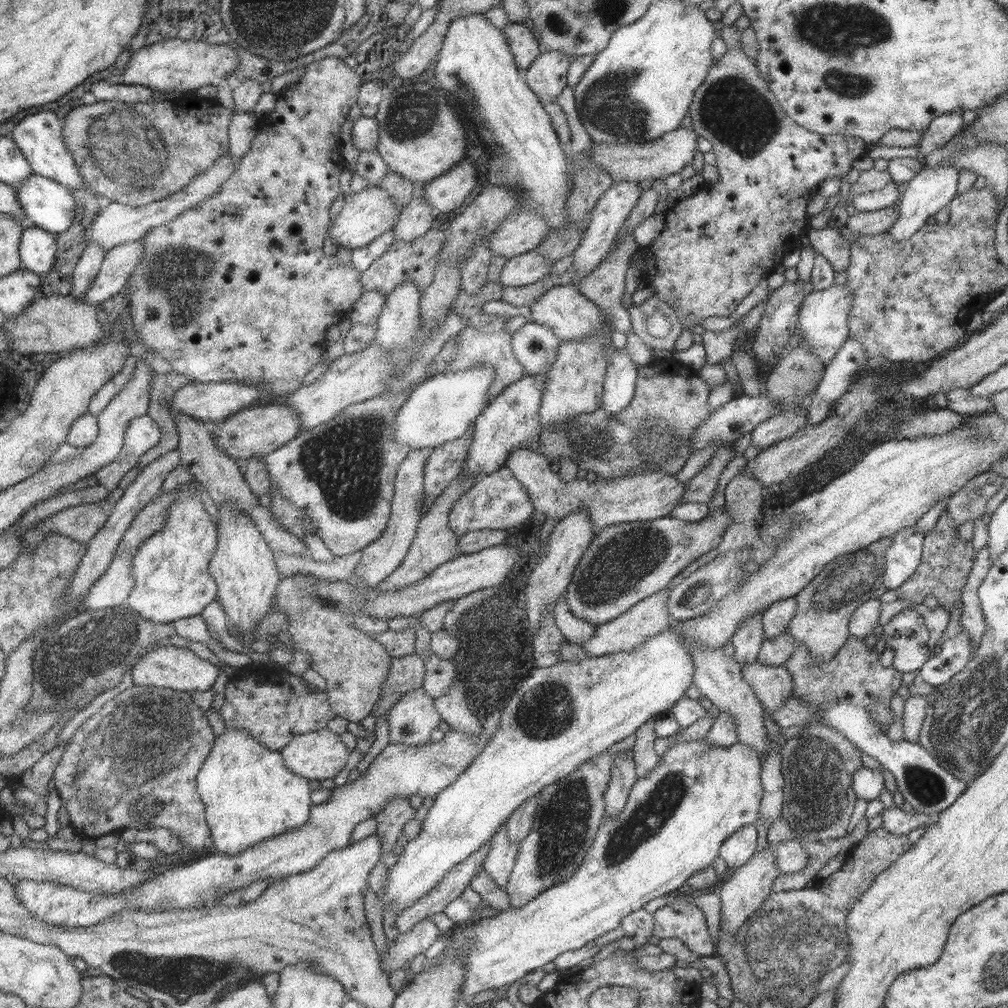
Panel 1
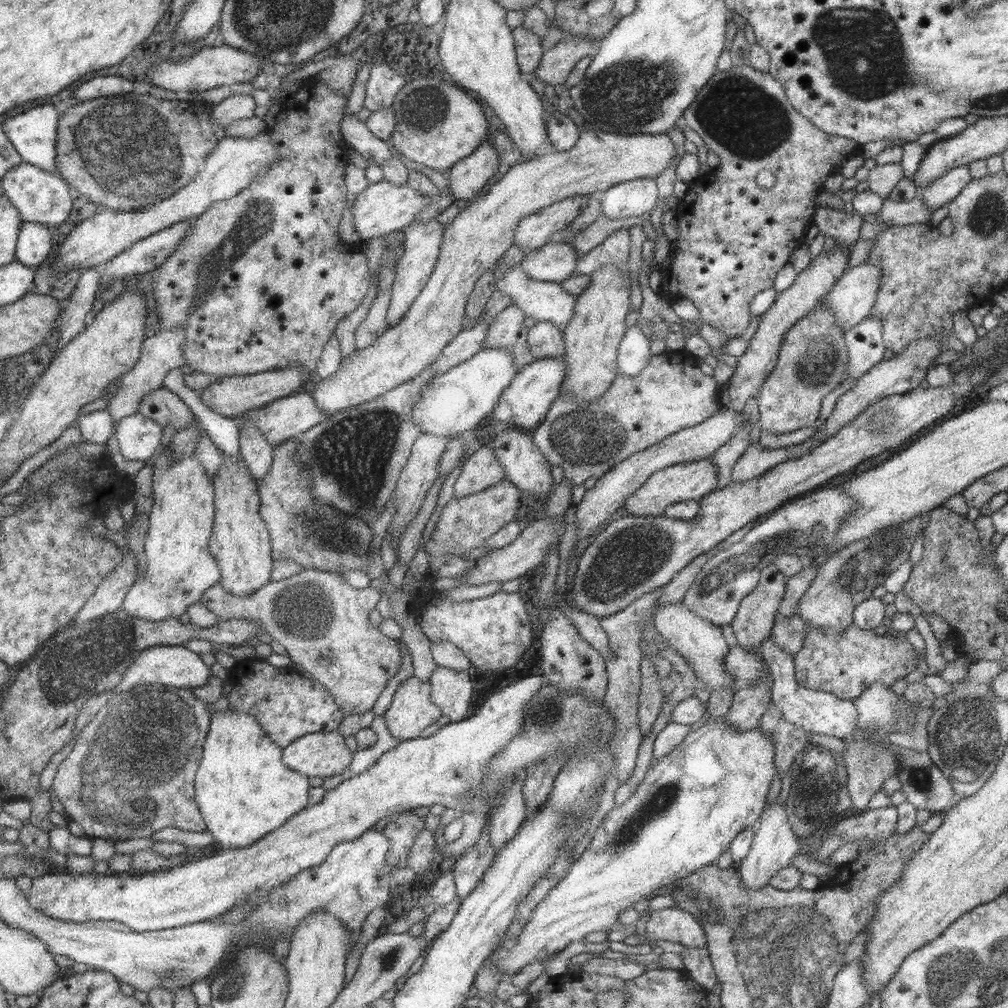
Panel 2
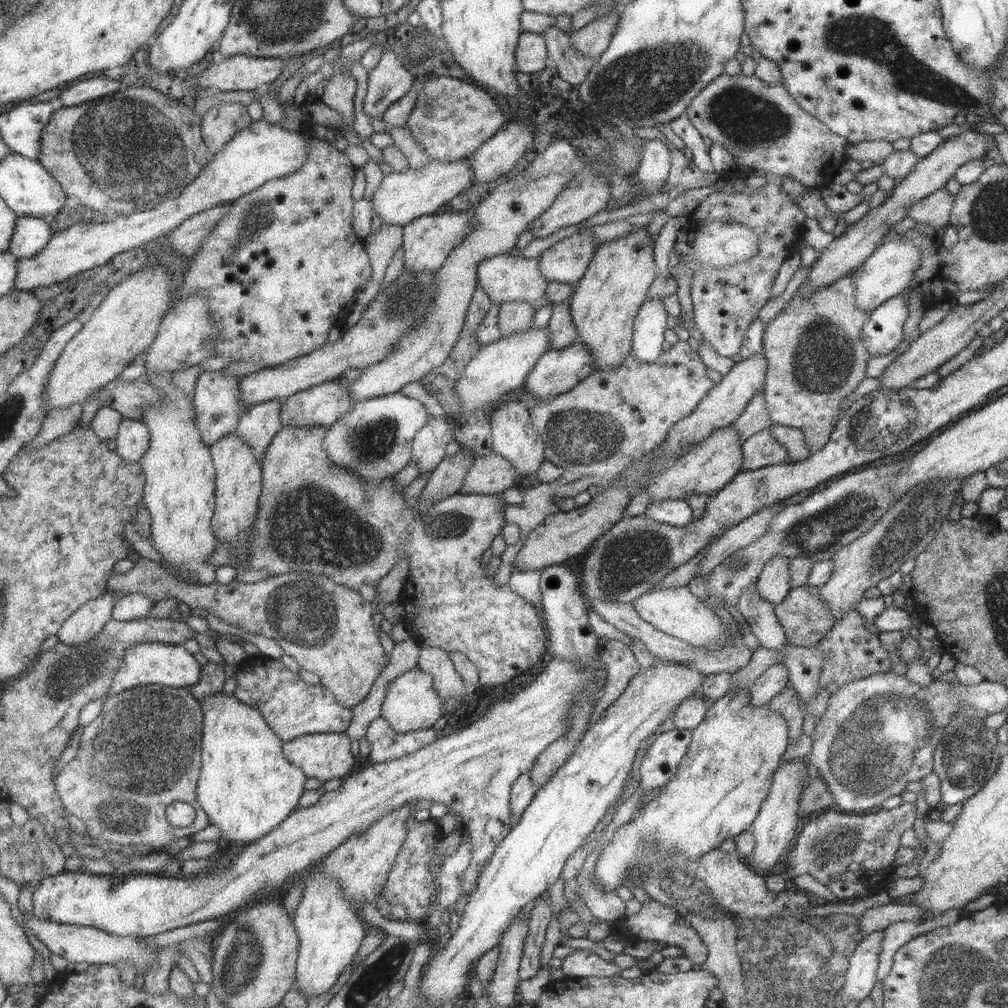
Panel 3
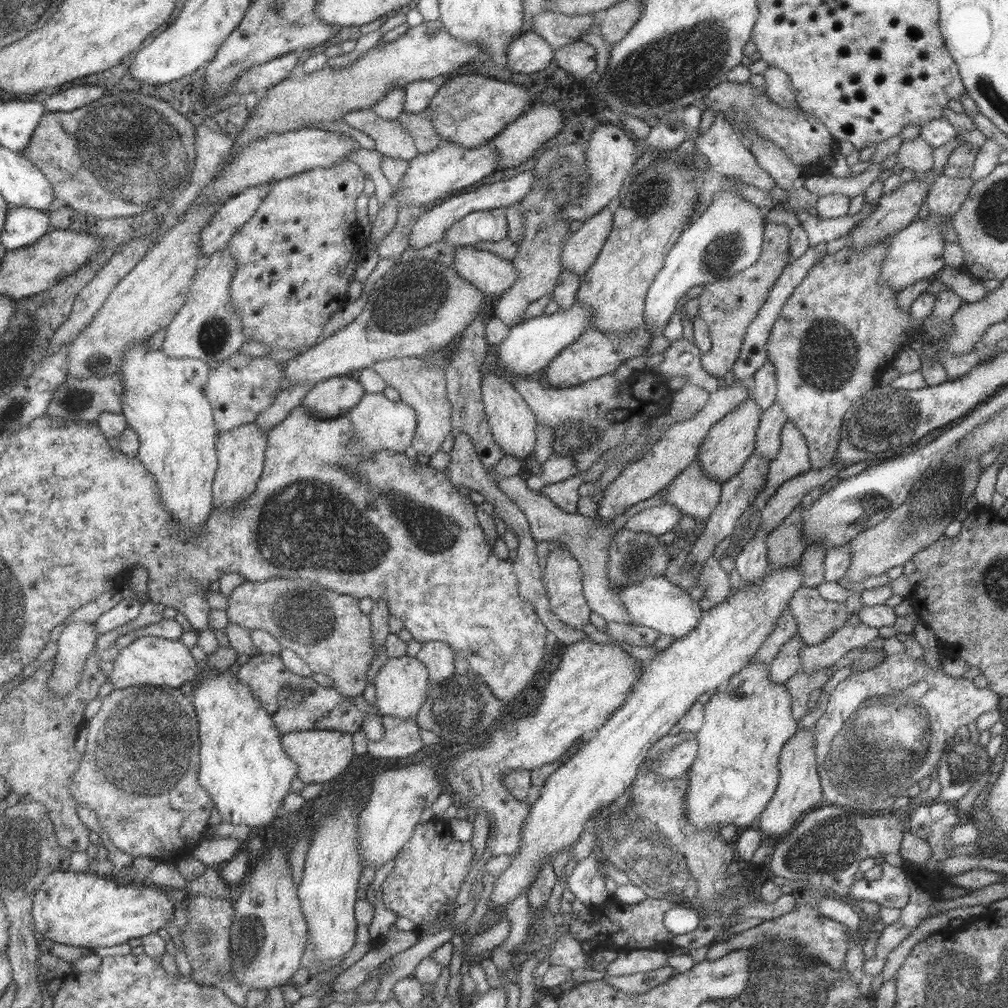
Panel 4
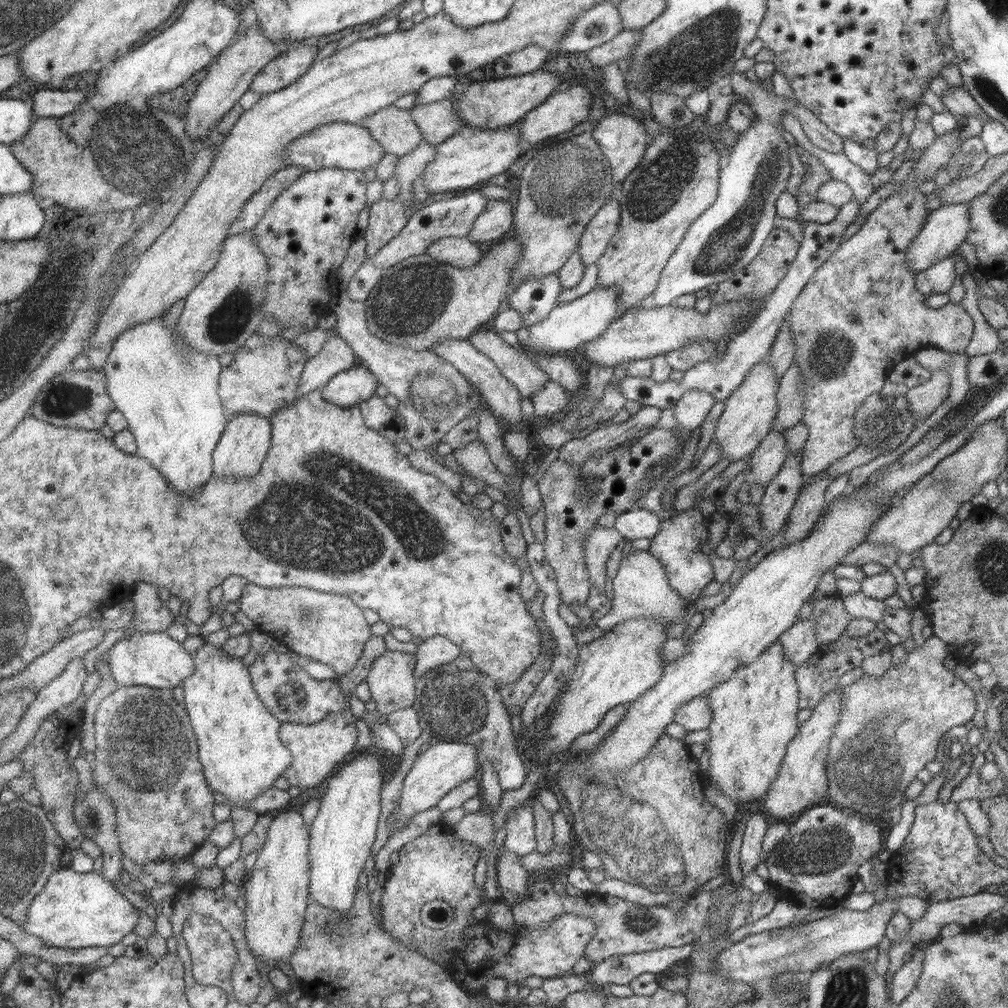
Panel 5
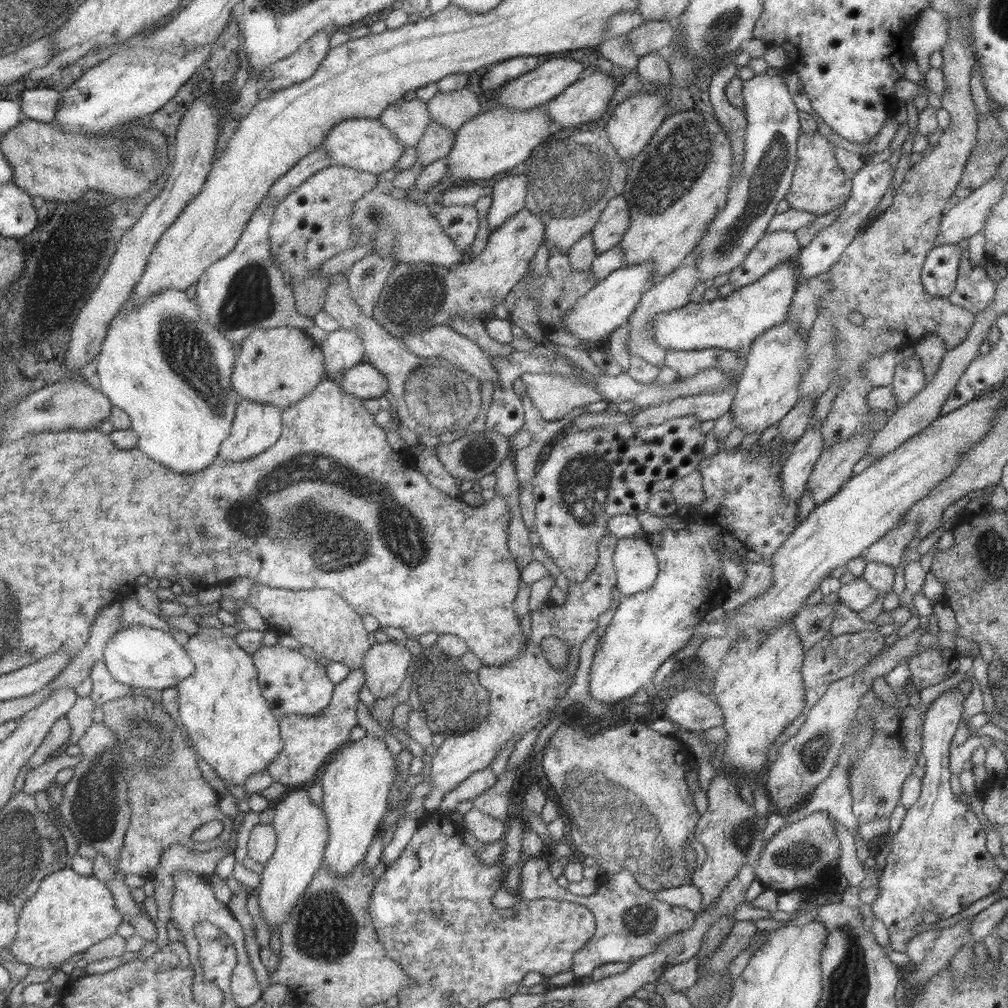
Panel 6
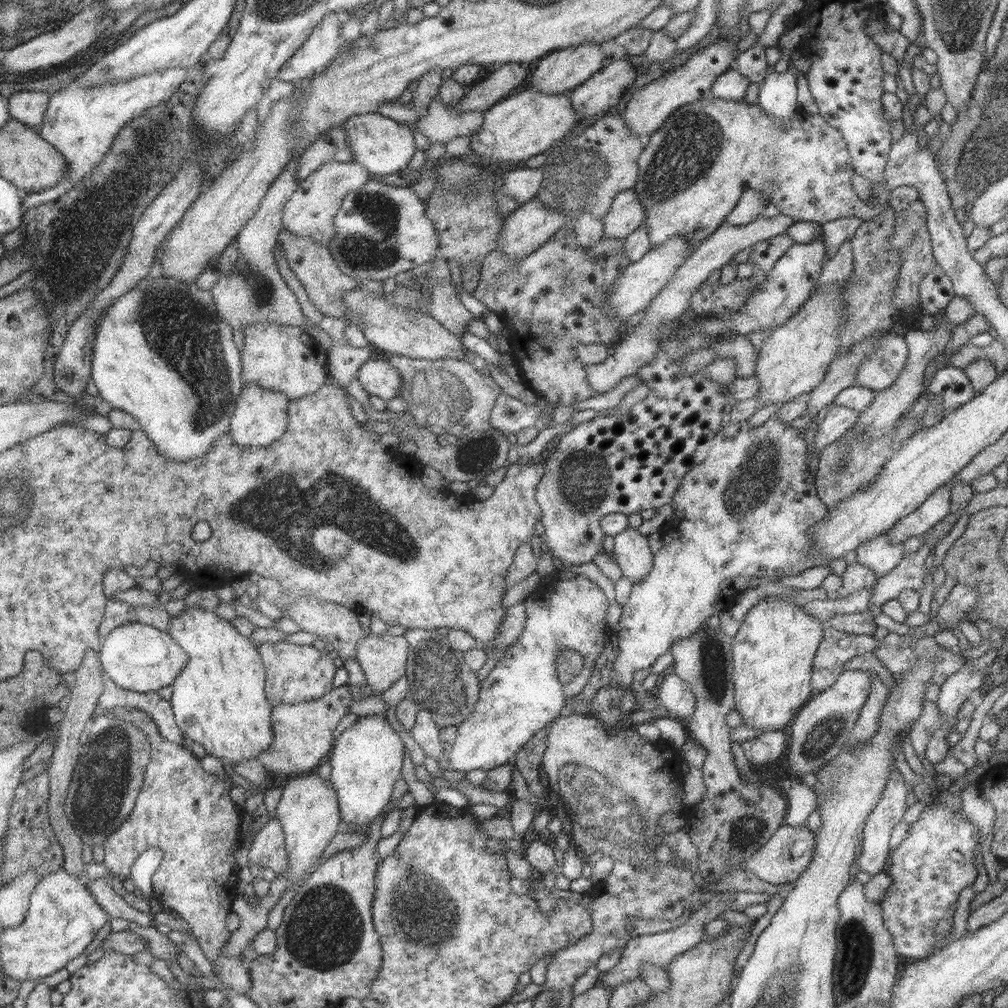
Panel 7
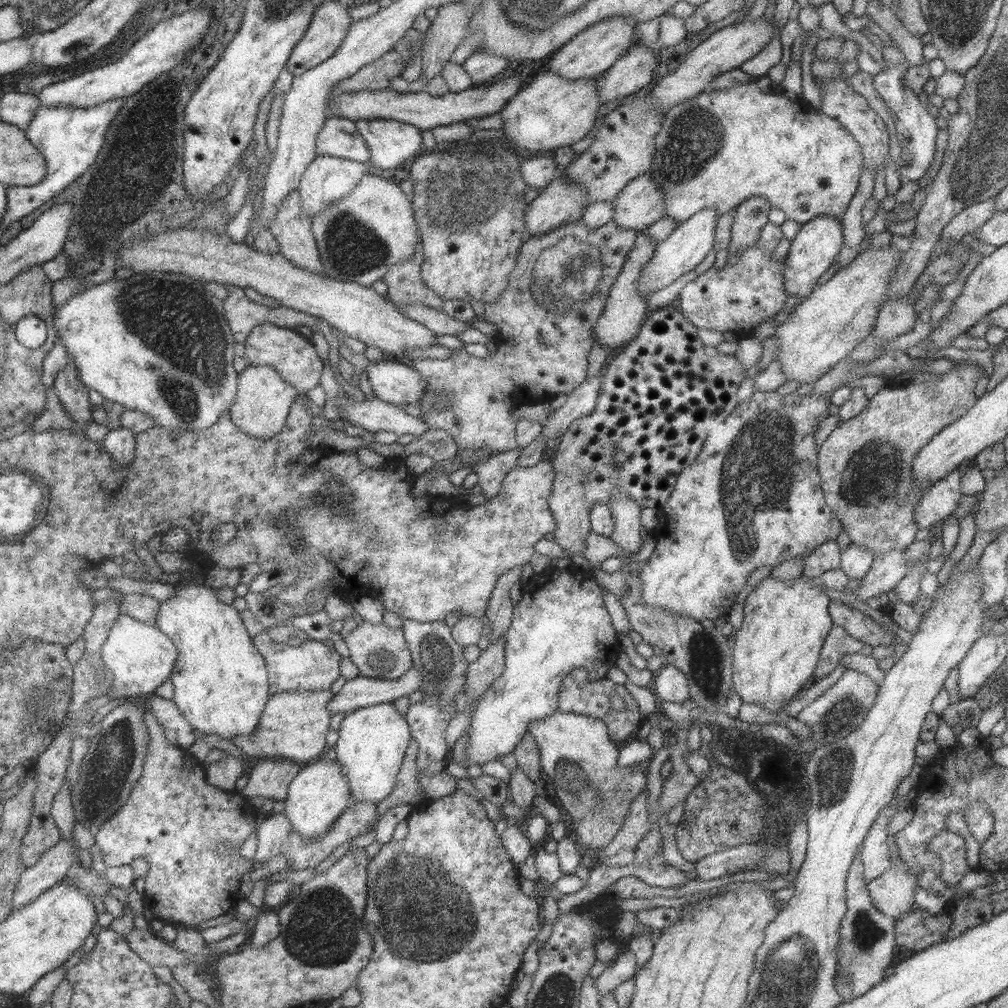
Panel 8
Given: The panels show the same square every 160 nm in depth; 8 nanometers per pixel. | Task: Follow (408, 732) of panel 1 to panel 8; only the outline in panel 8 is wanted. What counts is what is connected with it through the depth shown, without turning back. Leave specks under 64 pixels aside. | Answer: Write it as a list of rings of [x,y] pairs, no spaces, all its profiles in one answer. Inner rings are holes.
[[[359,620],[357,626],[343,640],[349,650],[348,658],[358,668],[361,676],[394,679],[412,667],[412,656],[405,644],[402,627],[391,628],[383,622],[371,624]]]

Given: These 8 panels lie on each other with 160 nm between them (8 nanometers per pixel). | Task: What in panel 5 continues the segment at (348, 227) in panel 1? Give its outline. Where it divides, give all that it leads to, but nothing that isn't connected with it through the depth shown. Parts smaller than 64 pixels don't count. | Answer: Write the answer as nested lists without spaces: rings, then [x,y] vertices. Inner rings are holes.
[[[522,122],[508,124],[496,129],[466,127],[463,125],[455,134],[436,145],[435,156],[420,175],[423,186],[430,193],[445,190],[466,191],[477,182],[489,180],[504,173],[524,152],[519,127]]]

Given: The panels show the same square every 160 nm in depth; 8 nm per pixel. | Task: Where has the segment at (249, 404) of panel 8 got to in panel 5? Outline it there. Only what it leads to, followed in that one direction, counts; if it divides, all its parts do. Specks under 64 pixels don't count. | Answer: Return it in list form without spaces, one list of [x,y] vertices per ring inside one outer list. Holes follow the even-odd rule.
[[[237,413],[226,422],[225,429],[212,452],[212,474],[215,476],[253,476],[269,450],[271,422],[269,417],[255,413]]]

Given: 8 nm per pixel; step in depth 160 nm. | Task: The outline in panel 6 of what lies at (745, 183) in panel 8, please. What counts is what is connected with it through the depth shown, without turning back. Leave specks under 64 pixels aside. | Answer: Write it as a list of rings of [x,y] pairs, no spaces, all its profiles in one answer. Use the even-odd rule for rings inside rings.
[[[698,106],[695,109],[687,108],[685,111],[679,111],[671,116],[666,116],[663,122],[657,127],[655,134],[651,137],[651,140],[641,149],[641,152],[631,160],[631,164],[626,176],[626,181],[622,190],[622,194],[628,204],[629,209],[629,226],[623,234],[623,238],[618,242],[625,254],[625,265],[631,266],[634,264],[644,263],[649,261],[654,264],[654,273],[652,278],[652,284],[656,283],[660,278],[663,278],[666,274],[669,274],[672,270],[675,270],[681,263],[684,257],[691,254],[700,238],[703,236],[708,224],[715,218],[715,215],[725,206],[727,200],[728,188],[730,180],[732,179],[732,151],[731,145],[729,145],[729,134],[727,134],[726,128],[715,118],[711,113],[706,113],[706,110]],[[817,131],[800,132],[796,140],[796,166],[784,199],[789,209],[802,210],[817,217],[842,208],[849,198],[852,182],[837,165],[833,156],[834,146]]]

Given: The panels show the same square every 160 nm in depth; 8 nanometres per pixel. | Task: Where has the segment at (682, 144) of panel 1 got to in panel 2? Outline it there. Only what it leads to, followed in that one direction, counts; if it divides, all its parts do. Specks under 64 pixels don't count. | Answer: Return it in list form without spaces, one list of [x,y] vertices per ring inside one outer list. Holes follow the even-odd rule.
[[[581,130],[578,139],[569,150],[551,152],[542,157],[535,156],[533,159],[521,160],[511,166],[499,181],[490,186],[487,192],[483,192],[479,199],[474,200],[461,210],[450,224],[445,225],[440,243],[440,255],[434,269],[398,322],[392,327],[387,326],[369,346],[362,349],[356,348],[348,359],[341,360],[334,374],[323,378],[313,387],[310,395],[315,406],[319,408],[319,412],[331,416],[333,413],[371,401],[425,371],[425,368],[441,355],[447,343],[462,329],[465,303],[473,290],[475,281],[487,269],[493,269],[497,260],[503,256],[503,252],[512,245],[515,227],[521,218],[551,203],[557,203],[565,197],[590,194],[596,190],[605,191],[614,184],[627,180],[656,177],[673,158],[675,158],[675,151],[665,133],[618,135],[599,132],[599,130],[595,132]]]

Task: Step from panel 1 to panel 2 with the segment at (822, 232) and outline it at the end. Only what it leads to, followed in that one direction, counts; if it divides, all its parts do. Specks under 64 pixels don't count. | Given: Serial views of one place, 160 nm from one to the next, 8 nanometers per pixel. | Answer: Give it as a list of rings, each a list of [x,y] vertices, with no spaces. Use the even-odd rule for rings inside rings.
[[[816,206],[811,219],[818,230],[825,234],[825,238],[834,238],[837,245],[845,245],[849,249],[859,237],[859,228],[863,222],[862,216],[859,213],[847,213],[828,206]]]

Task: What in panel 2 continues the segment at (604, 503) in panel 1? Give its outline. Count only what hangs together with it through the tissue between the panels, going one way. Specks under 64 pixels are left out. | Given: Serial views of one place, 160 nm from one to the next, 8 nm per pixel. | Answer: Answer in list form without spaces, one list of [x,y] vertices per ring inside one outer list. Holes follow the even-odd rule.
[[[513,428],[513,430],[507,430],[507,432],[493,436],[489,446],[493,449],[499,464],[503,467],[506,479],[512,482],[519,491],[537,494],[544,499],[547,497],[549,487],[555,484],[550,475],[552,465],[546,461],[541,451],[533,445],[532,438],[525,436],[521,430]],[[710,457],[672,464],[653,472],[645,481],[645,484],[642,484],[641,488],[637,488],[637,491],[633,493],[633,497],[629,497],[621,505],[621,508],[625,510],[626,515],[631,514],[631,516],[663,515],[663,510],[669,504],[689,500],[699,502],[705,494],[712,492],[716,488],[717,475],[716,466]]]

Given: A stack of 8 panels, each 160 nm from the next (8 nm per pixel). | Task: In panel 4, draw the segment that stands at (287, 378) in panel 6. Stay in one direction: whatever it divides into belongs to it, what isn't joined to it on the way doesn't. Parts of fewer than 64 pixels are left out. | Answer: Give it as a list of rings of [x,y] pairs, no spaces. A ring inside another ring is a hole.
[[[239,351],[224,359],[217,365],[212,365],[203,385],[203,394],[213,411],[213,424],[219,434],[250,424],[258,414],[267,411],[275,397],[279,395],[279,387],[283,382],[285,364],[269,360],[267,357],[250,358]]]

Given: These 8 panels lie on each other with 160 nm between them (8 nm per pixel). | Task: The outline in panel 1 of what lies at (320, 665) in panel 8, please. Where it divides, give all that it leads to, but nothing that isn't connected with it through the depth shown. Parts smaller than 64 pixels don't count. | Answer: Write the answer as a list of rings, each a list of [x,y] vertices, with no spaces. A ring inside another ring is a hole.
[[[248,664],[239,668],[237,676],[231,676],[224,688],[224,701],[218,709],[223,718],[225,728],[245,729],[255,740],[271,750],[278,751],[283,748],[294,736],[325,729],[327,723],[336,716],[328,696],[301,680],[297,675],[285,673],[274,665]]]

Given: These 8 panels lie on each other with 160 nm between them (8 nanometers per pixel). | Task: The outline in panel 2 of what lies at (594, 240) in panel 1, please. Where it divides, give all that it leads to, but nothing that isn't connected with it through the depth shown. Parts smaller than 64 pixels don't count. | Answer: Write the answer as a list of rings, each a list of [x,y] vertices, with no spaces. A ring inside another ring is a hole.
[[[655,177],[614,184],[604,191],[600,211],[605,218],[625,218],[650,213],[658,200]]]

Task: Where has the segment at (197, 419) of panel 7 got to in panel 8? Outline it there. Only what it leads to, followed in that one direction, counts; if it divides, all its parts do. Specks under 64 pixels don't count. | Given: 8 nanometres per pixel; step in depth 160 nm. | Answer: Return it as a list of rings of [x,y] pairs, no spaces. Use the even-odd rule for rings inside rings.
[[[142,271],[141,274],[133,274],[127,280],[119,282],[106,281],[92,287],[81,289],[73,298],[70,298],[62,307],[55,308],[54,325],[58,332],[58,338],[67,348],[67,352],[73,357],[77,365],[83,384],[89,389],[97,391],[104,399],[123,404],[126,409],[139,411],[153,417],[155,426],[161,426],[165,430],[183,430],[183,432],[197,432],[205,430],[211,424],[217,422],[221,411],[229,410],[235,402],[237,372],[232,367],[234,346],[236,342],[231,336],[229,325],[225,316],[221,299],[217,299],[201,286],[202,281],[181,273],[164,273],[157,271]]]

